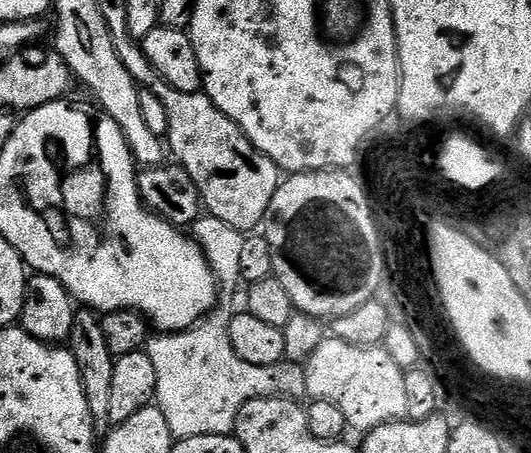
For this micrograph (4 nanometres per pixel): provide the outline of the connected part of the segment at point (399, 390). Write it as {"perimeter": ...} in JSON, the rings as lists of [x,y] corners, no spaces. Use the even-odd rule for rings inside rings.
{"perimeter":[[[328,336],[304,365],[307,397],[338,406],[351,431],[367,434],[380,425],[399,421],[407,415],[405,371],[383,347],[352,344]]]}

